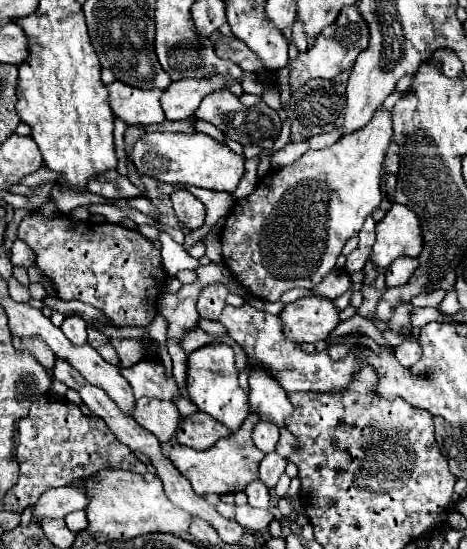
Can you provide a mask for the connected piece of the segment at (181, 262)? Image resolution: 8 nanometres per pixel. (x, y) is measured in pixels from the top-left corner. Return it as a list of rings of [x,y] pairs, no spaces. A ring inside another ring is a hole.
[[[161,233],[159,241],[163,245],[163,267],[167,269],[167,275],[177,275],[181,269],[199,269],[201,263],[193,259],[179,243],[173,243],[169,233]]]

